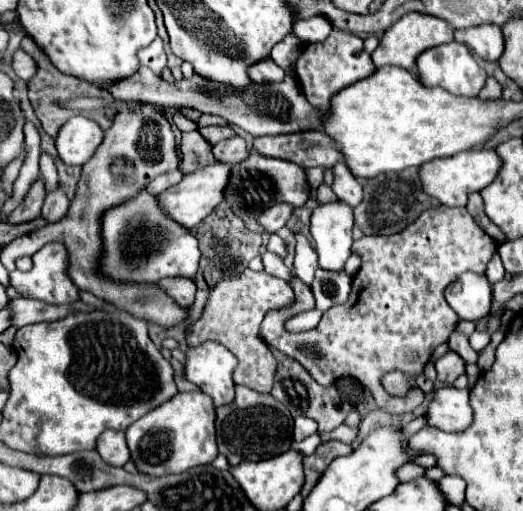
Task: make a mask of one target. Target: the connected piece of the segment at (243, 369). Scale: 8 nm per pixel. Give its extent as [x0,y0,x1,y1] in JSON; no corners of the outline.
[186,268,294,392]

